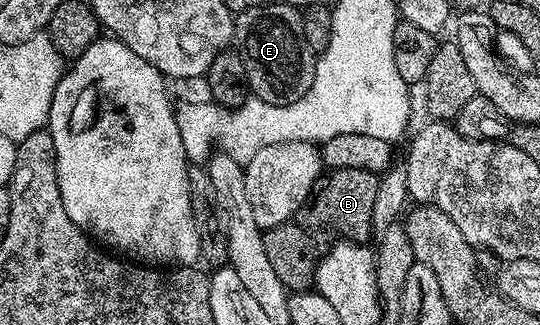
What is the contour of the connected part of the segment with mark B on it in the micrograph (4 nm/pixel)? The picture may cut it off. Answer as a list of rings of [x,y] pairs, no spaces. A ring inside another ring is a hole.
[[[333,168],[315,182],[310,198],[283,224],[264,231],[265,254],[277,270],[277,278],[292,293],[308,291],[315,283],[315,267],[323,253],[336,242],[367,242],[372,239],[373,201],[379,176],[369,170]]]

